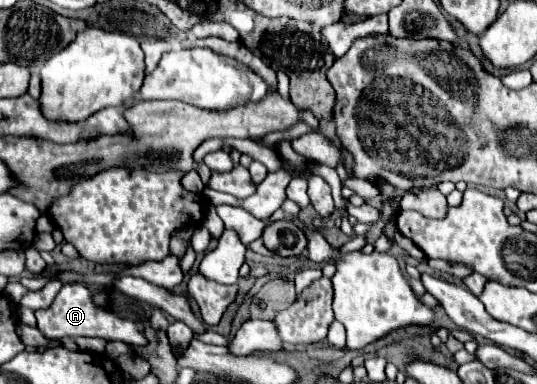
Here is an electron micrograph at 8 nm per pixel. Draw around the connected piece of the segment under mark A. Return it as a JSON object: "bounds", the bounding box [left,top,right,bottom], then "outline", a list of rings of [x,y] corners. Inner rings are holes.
{"bounds":[36,283,144,345],"outline":[[[66,283],[60,293],[56,295],[54,303],[46,309],[36,311],[36,327],[48,339],[62,339],[62,337],[102,337],[108,341],[124,341],[134,345],[144,345],[144,335],[140,333],[140,325],[136,321],[120,319],[118,315],[94,305],[92,293],[82,283]]]}

